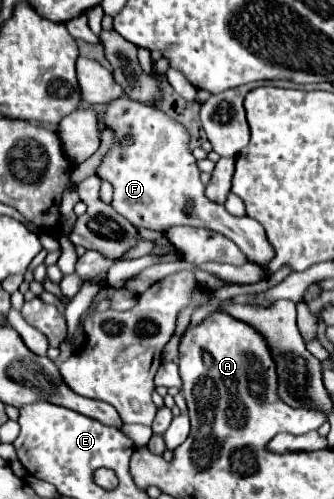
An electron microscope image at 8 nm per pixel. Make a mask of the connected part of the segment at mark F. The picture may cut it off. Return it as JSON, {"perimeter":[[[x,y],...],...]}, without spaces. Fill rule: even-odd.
{"perimeter":[[[126,97],[108,103],[102,123],[114,133],[114,145],[102,157],[96,173],[114,187],[110,205],[122,217],[126,217],[134,227],[148,227],[154,231],[162,231],[170,225],[214,229],[232,239],[252,263],[266,267],[266,261],[270,261],[274,251],[264,237],[262,225],[250,217],[230,215],[224,205],[214,203],[204,195],[206,187],[200,181],[198,163],[188,147],[190,133],[182,123],[154,107]],[[126,137],[132,137],[130,145],[122,145]]]}

